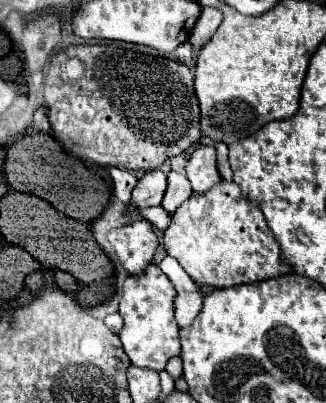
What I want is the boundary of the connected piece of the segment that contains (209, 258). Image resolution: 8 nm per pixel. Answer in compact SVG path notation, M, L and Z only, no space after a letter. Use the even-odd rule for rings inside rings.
M220 181L208 193L194 193L186 199L172 215L162 245L200 287L224 289L294 273L282 261L280 243L268 229L262 209L246 199L234 181Z

